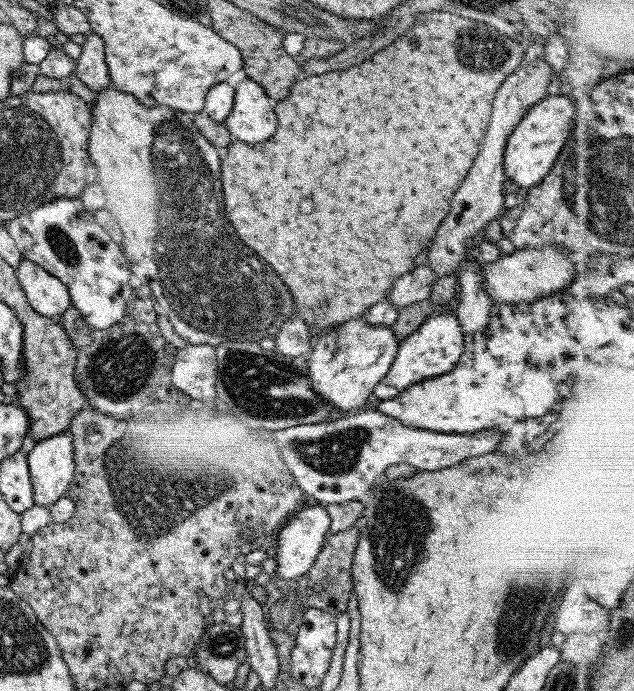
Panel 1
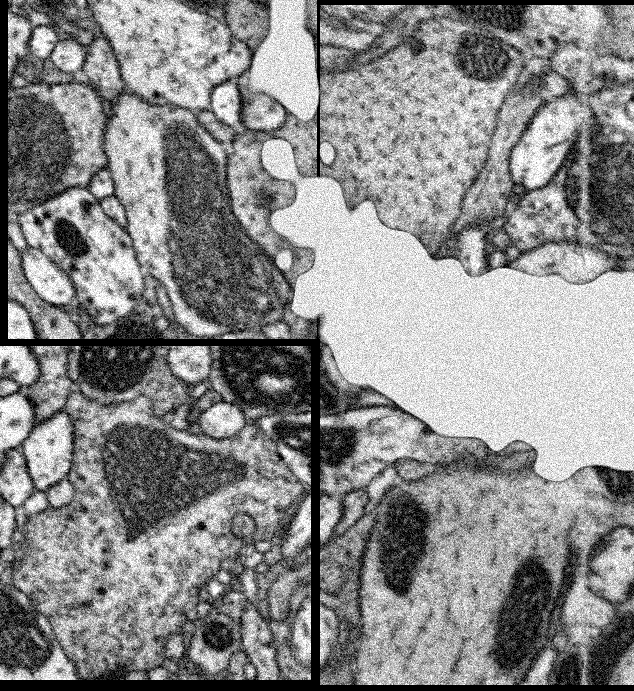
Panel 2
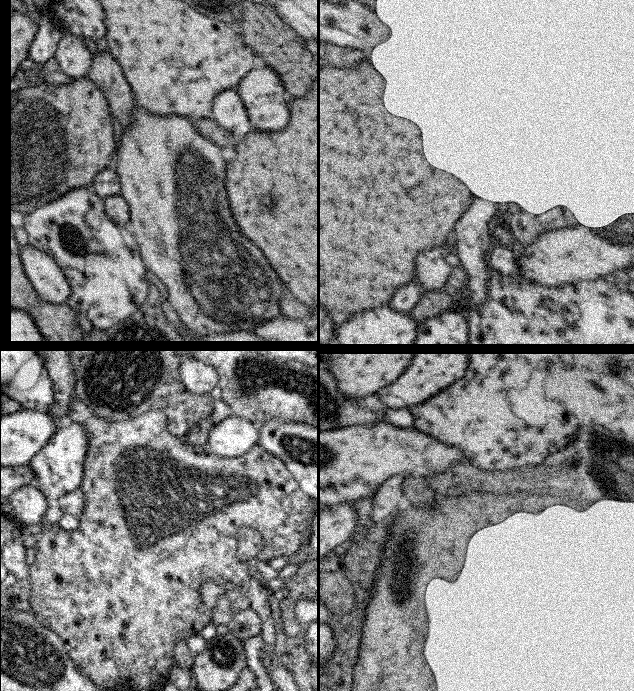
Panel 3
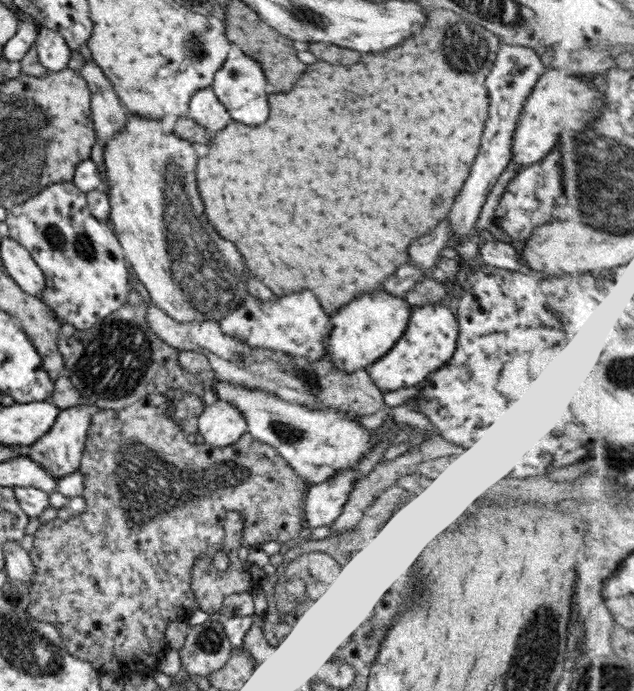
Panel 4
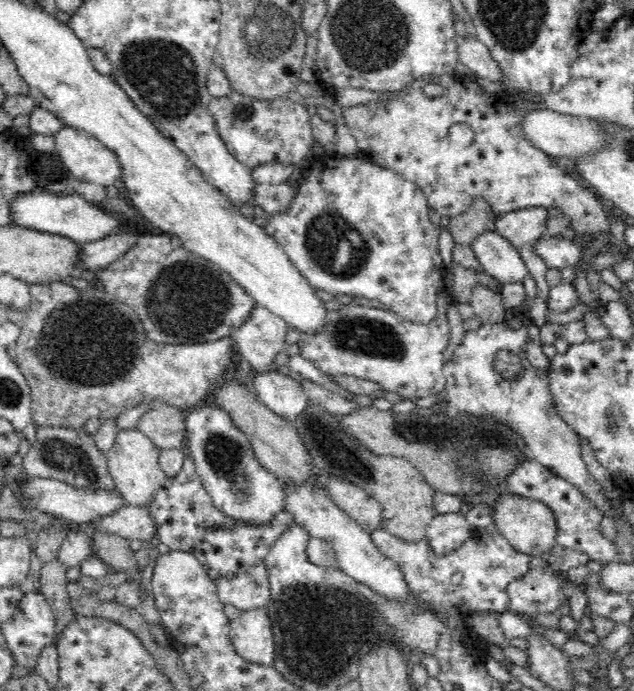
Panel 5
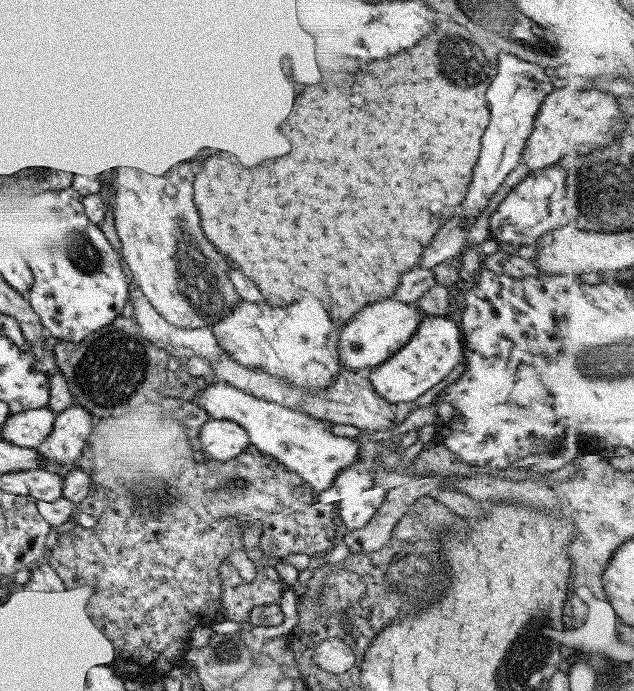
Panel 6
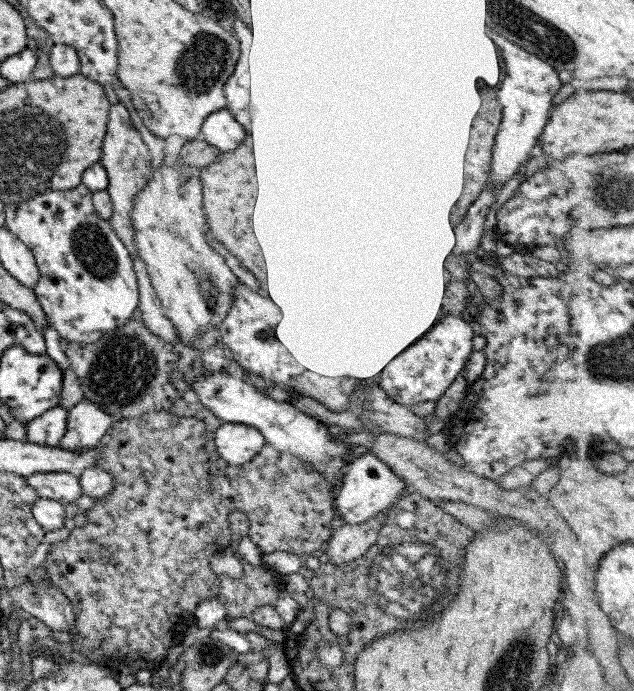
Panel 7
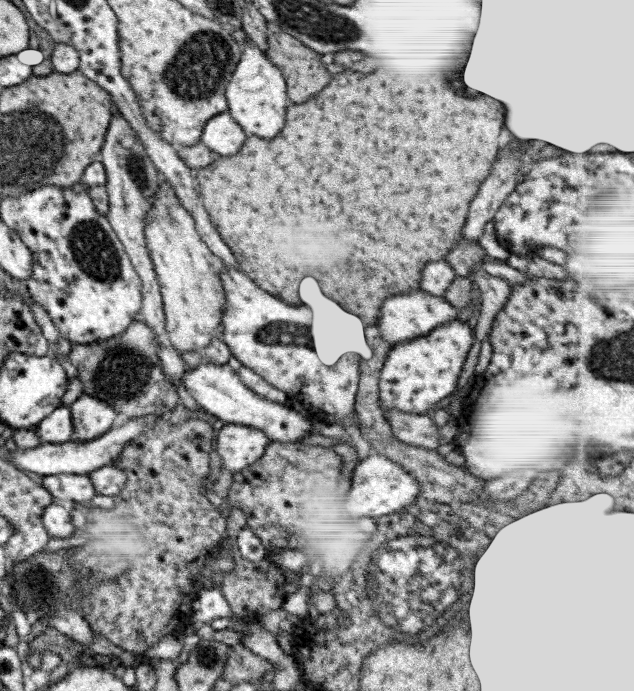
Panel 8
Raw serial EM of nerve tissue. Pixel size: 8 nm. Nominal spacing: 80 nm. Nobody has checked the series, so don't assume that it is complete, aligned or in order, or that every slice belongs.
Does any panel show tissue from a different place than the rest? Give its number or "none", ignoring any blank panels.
5

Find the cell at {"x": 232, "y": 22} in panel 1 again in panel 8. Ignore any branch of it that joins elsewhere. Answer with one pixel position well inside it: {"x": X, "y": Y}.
{"x": 306, "y": 74}

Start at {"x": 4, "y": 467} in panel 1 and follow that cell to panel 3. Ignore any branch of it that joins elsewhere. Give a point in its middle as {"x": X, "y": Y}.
{"x": 30, "y": 504}

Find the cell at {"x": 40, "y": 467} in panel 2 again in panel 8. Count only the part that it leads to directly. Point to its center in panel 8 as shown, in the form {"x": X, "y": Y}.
{"x": 91, "y": 418}

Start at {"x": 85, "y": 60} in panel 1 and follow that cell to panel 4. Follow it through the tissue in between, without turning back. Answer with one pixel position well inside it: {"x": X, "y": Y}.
{"x": 109, "y": 116}

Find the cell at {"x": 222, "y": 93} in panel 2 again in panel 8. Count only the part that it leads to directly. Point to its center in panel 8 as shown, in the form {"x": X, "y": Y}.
{"x": 222, "y": 133}

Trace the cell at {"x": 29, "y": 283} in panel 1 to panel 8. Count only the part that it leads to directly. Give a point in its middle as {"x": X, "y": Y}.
{"x": 14, "y": 257}

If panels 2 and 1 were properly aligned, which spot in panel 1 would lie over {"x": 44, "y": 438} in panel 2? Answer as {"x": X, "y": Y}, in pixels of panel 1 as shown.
{"x": 50, "y": 449}

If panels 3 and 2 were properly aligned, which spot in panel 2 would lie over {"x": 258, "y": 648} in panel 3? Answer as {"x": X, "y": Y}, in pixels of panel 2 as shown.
{"x": 251, "y": 632}

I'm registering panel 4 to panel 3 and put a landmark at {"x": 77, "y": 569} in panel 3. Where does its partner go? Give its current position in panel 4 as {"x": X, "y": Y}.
{"x": 70, "y": 558}

